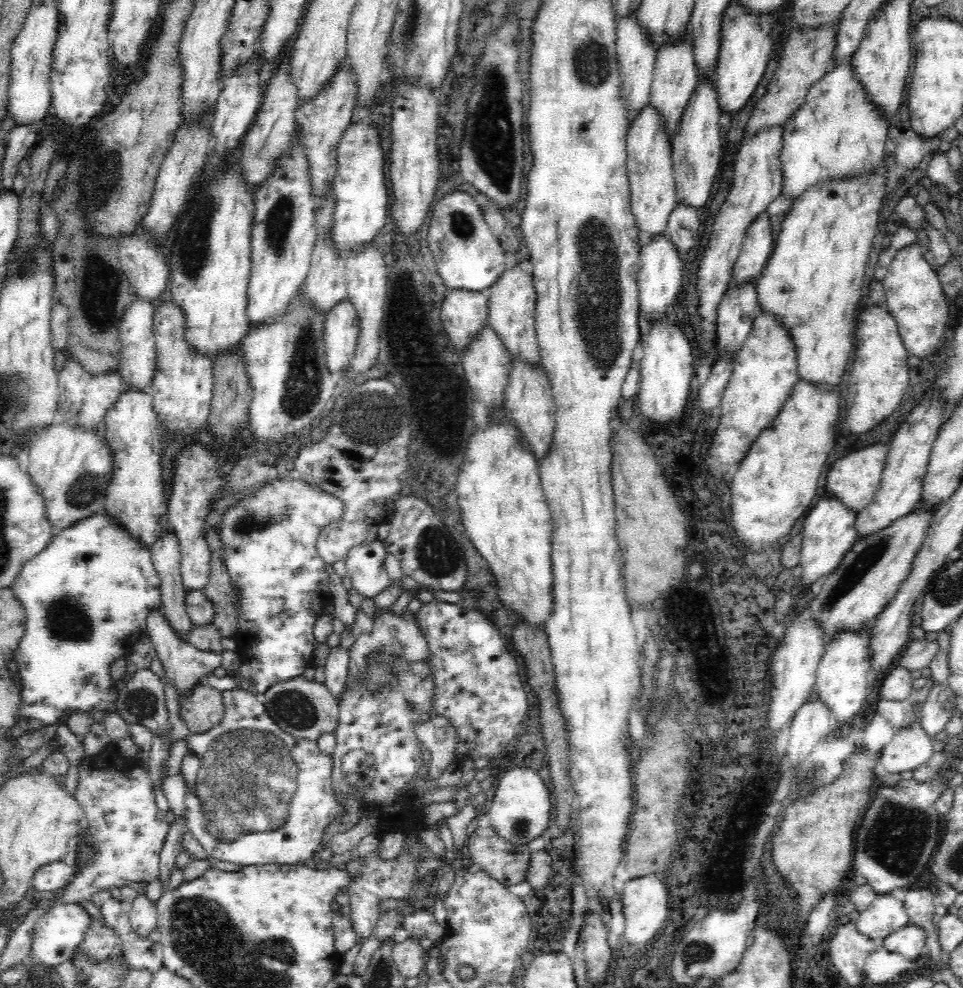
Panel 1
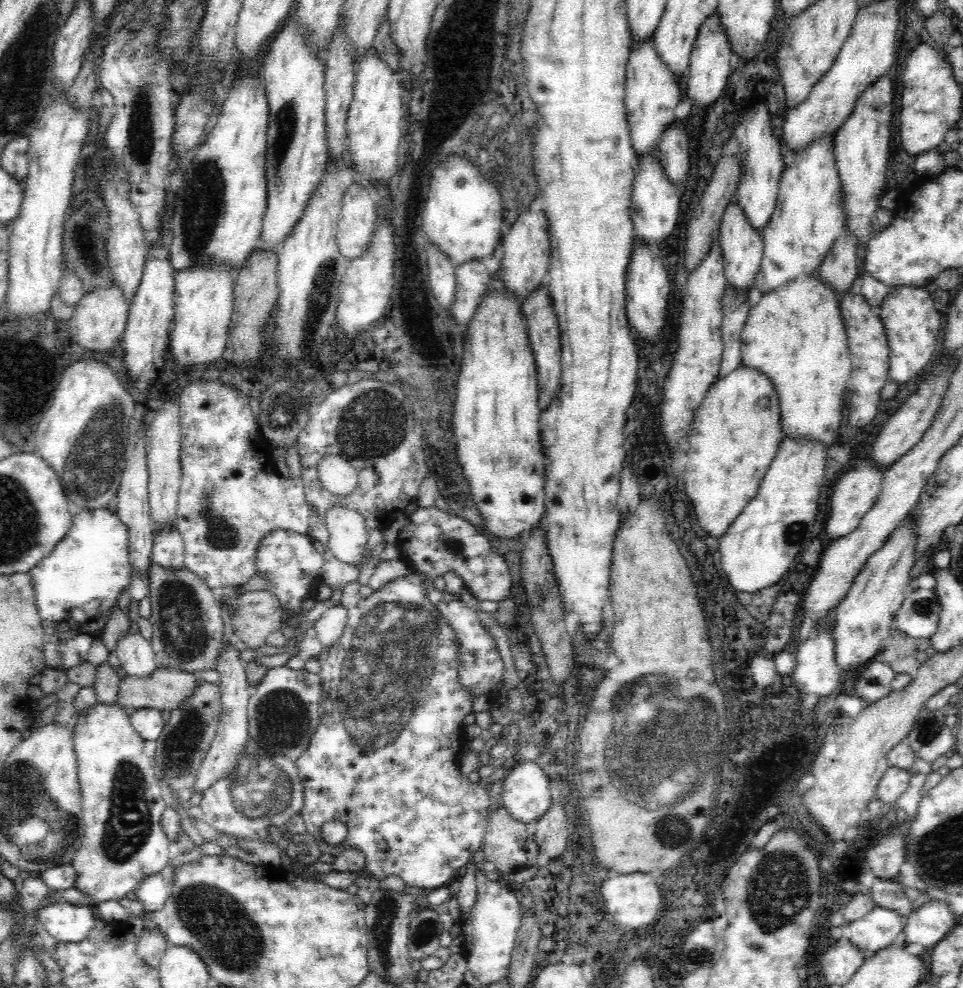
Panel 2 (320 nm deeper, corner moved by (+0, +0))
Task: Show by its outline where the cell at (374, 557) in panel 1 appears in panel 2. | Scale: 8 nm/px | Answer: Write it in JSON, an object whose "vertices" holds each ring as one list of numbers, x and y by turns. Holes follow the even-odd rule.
{"vertices":[[332,506,324,512,328,530,327,547,338,560,354,564,361,556,367,540,367,525,361,512,350,506]]}

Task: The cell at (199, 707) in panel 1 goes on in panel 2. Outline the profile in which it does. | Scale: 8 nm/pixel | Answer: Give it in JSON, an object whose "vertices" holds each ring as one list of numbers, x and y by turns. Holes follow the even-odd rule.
{"vertices":[[158,667,154,668,148,676,130,676,126,674,118,682,116,702,122,708,134,707,135,710,140,708,156,708,160,712,163,710,172,712,174,708,179,706,178,704,182,704,182,700,186,700,186,696,190,696,190,692,194,690,198,678,198,675,186,671]]}

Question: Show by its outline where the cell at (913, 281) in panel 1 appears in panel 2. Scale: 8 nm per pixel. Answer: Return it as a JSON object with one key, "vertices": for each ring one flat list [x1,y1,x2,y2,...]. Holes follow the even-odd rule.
{"vertices":[[911,286,894,287,879,307,889,350,888,380,899,385,919,376,920,370,932,360,938,344,940,313,934,308,932,297,925,288]]}

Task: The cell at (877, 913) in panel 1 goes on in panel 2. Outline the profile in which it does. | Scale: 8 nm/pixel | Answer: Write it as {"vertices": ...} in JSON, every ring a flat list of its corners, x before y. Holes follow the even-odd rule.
{"vertices":[[880,907,850,923,846,930,850,943,863,953,886,949,901,933,901,917]]}

